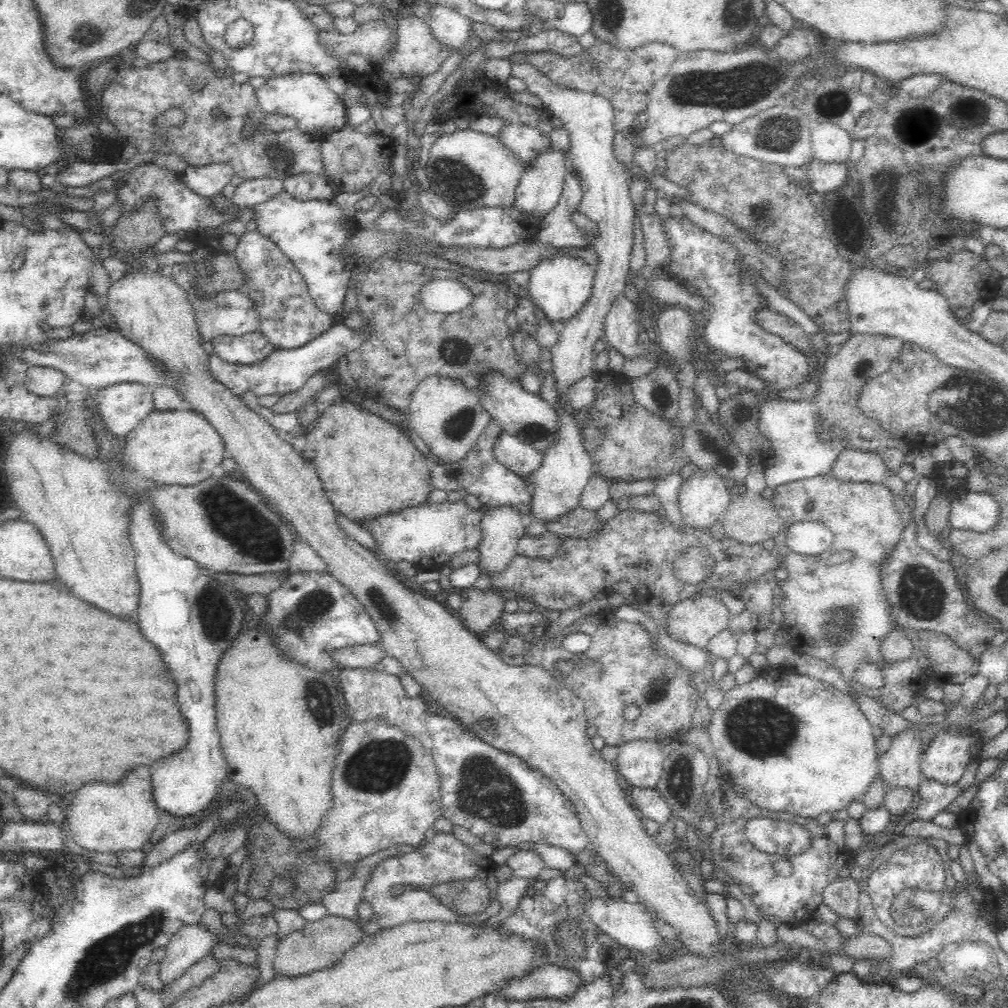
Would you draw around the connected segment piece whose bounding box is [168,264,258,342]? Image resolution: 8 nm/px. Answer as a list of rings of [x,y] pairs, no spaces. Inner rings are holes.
[[[174,264],[168,270],[170,280],[174,280],[174,284],[186,294],[186,300],[192,306],[192,312],[194,312],[196,328],[198,328],[204,342],[212,342],[218,336],[244,336],[248,332],[258,332],[258,314],[252,308],[252,302],[250,302],[250,298],[246,294],[240,294],[238,290],[234,290],[234,292],[218,292],[216,296],[212,296],[208,300],[202,300],[194,292],[194,286],[190,282],[192,280],[190,274],[194,274],[190,264]]]

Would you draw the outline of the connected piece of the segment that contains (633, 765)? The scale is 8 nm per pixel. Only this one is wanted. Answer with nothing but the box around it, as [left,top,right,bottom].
[614,740,664,788]

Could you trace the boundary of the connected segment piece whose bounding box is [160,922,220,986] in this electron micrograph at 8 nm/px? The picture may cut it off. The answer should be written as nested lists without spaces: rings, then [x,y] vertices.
[[[182,924],[182,928],[170,938],[170,944],[166,944],[166,954],[160,962],[160,980],[164,986],[184,976],[186,970],[190,970],[202,958],[212,956],[218,944],[218,936],[206,930],[204,924]]]

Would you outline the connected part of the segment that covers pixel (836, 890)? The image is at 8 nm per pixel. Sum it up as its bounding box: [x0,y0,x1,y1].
[824,878,860,922]

